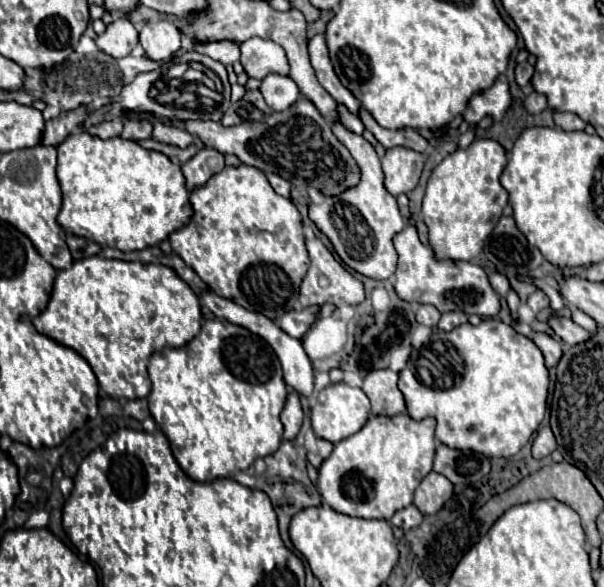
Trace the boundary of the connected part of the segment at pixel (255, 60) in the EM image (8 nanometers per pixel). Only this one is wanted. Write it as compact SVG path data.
M253 37L253 39L247 39L245 43L241 43L239 49L241 49L239 61L249 77L263 79L269 73L289 75L289 61L287 61L281 45L277 45L269 39Z

